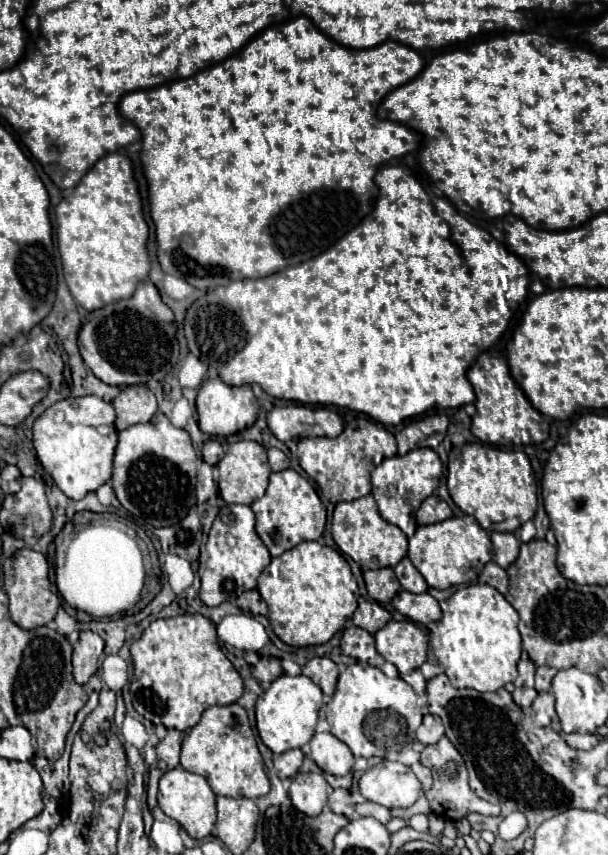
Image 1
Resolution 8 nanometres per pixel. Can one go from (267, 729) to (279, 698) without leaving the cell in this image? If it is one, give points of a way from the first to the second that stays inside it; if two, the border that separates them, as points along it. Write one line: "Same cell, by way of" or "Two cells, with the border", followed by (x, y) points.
Same cell, by way of (282, 714)

